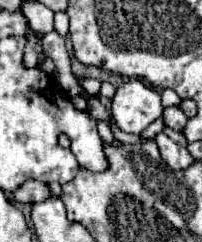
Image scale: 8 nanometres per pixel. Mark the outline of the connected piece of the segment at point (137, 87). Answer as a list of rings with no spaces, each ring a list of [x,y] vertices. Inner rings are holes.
[[[129,80],[117,88],[111,100],[111,116],[123,132],[139,134],[153,120],[161,118],[163,106],[159,92],[147,88],[141,80]]]

